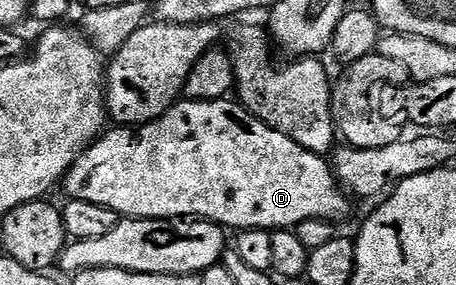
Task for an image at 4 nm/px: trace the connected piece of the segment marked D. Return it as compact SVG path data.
M181 99L172 108L167 109L156 121L149 121L147 125L136 128L112 127L101 133L94 144L89 147L72 165L72 169L64 176L62 189L73 201L98 203L102 207L110 207L119 213L121 218L135 219L138 221L163 221L165 219L203 219L212 221L215 225L228 231L243 231L245 229L267 229L279 231L281 229L295 230L297 225L310 220L331 221L339 223L351 211L353 202L336 179L333 166L328 165L323 156L303 149L294 139L282 135L277 129L271 129L264 121L259 121L251 111L245 109L243 104L232 99L218 101L190 101Z

